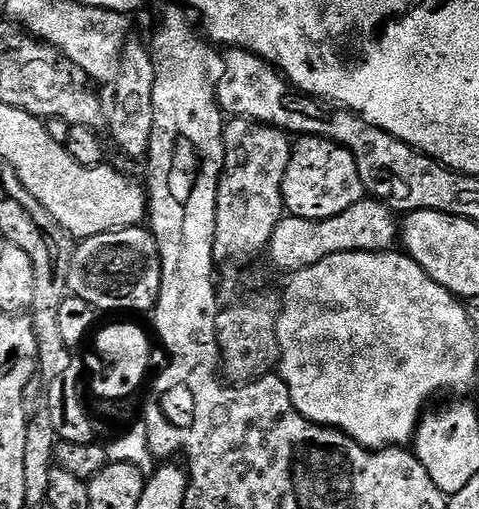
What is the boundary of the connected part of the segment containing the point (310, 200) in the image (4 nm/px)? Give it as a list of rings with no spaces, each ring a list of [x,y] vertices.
[[[305,135],[294,140],[289,169],[285,169],[283,182],[283,205],[288,216],[296,215],[302,219],[337,217],[337,213],[345,213],[349,205],[363,198],[365,192],[361,185],[361,177],[357,173],[357,163],[353,161],[353,153],[349,153],[349,149],[316,135]]]

